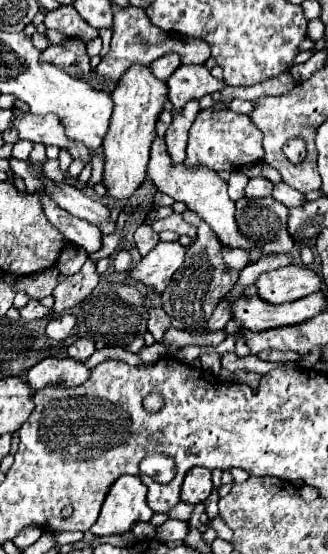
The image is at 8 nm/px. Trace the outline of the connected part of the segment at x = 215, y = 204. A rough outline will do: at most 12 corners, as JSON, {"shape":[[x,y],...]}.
{"shape":[[156,137],[148,177],[182,201],[224,247],[248,263],[264,253],[238,231],[234,201],[216,171],[172,163]]}

